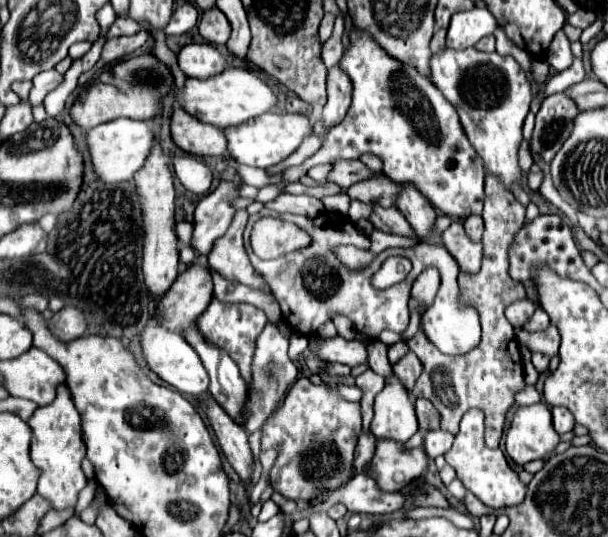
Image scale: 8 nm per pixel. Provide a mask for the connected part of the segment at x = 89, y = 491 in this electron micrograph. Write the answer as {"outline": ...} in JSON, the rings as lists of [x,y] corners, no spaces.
{"outline":[[[89,480],[87,486],[80,492],[75,508],[75,515],[79,516],[79,514],[89,506],[91,500],[94,498],[96,486],[97,482],[95,480]]]}

